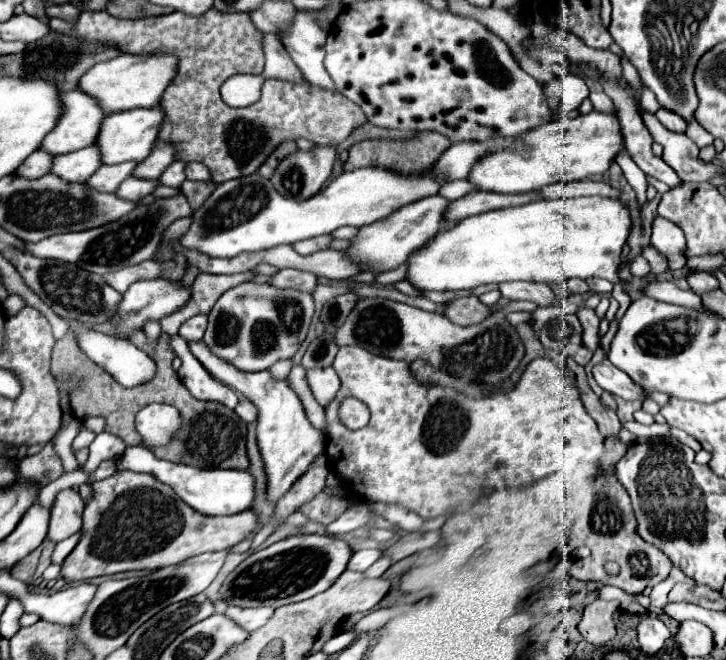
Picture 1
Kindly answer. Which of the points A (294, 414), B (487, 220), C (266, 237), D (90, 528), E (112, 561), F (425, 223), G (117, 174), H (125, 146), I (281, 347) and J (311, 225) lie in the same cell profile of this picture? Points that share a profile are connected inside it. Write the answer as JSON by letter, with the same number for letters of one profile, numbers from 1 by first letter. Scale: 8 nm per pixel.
{"A":1,"B":2,"C":3,"D":4,"E":4,"F":5,"G":6,"H":7,"I":8,"J":3}

